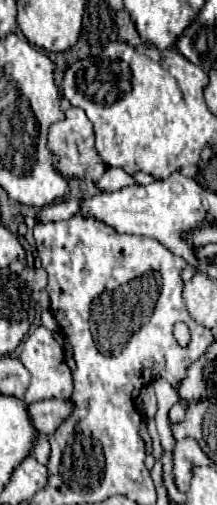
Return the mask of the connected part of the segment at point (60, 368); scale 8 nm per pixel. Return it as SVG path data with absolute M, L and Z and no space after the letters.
M38 326L24 342L22 346L22 352L20 352L20 362L26 366L26 370L32 374L32 382L30 382L30 388L28 392L24 394L24 400L26 404L32 404L32 402L42 402L42 400L48 400L48 398L64 398L68 400L70 394L72 394L72 374L66 366L64 360L64 352L62 352L62 346L54 340L54 334L44 328L44 326Z

